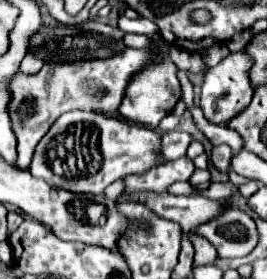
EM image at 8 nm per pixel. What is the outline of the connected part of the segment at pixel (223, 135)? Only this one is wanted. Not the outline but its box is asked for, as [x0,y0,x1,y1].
[191,106,243,154]

